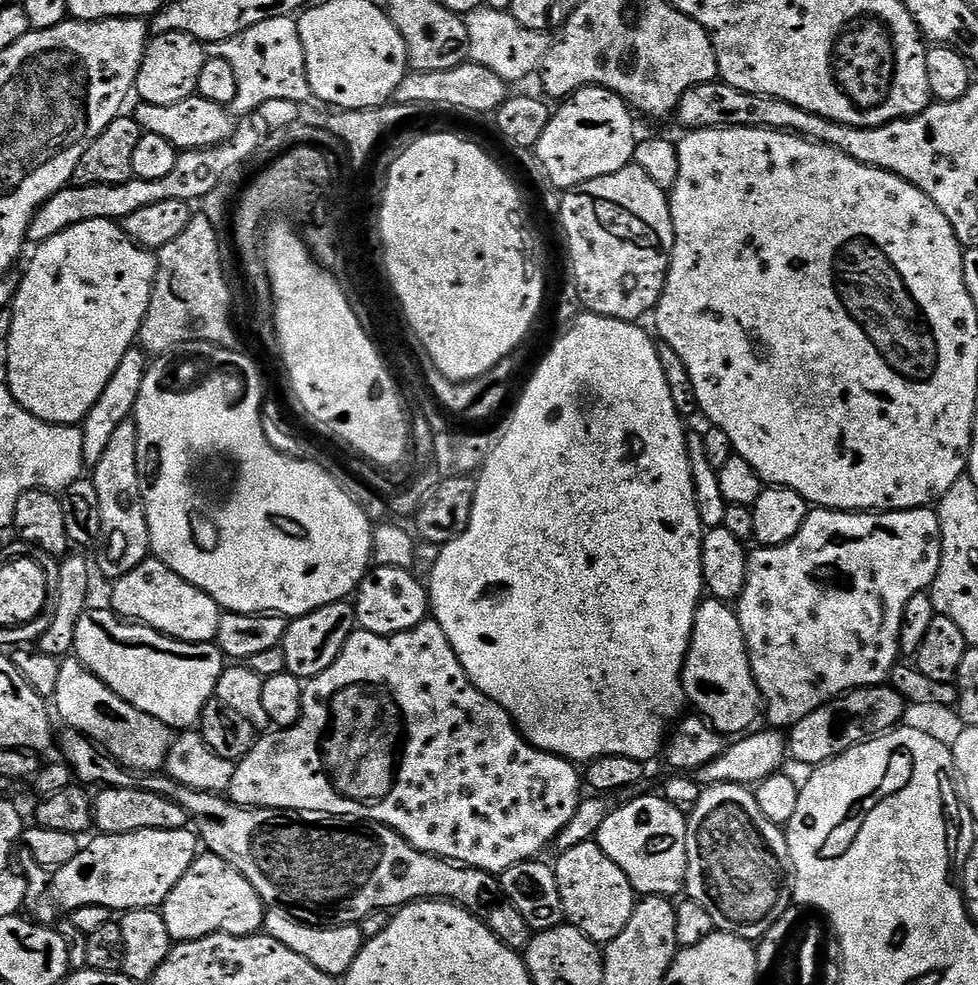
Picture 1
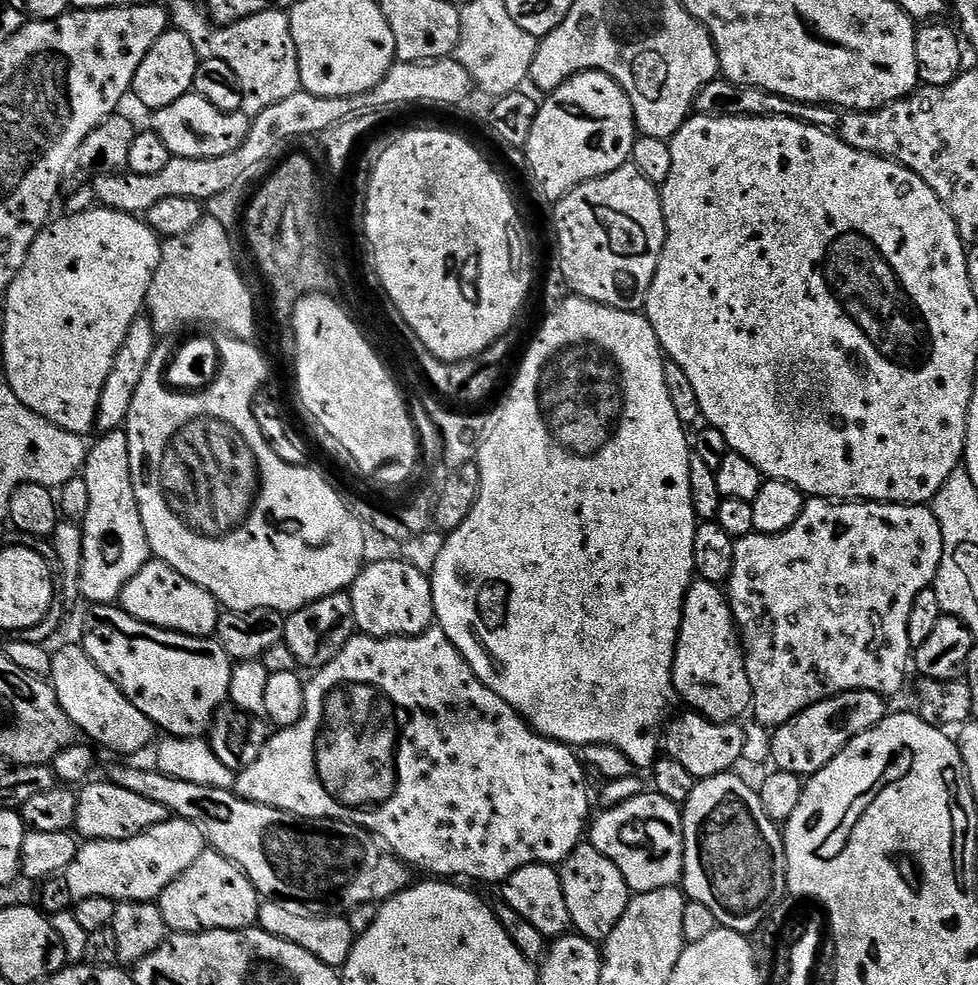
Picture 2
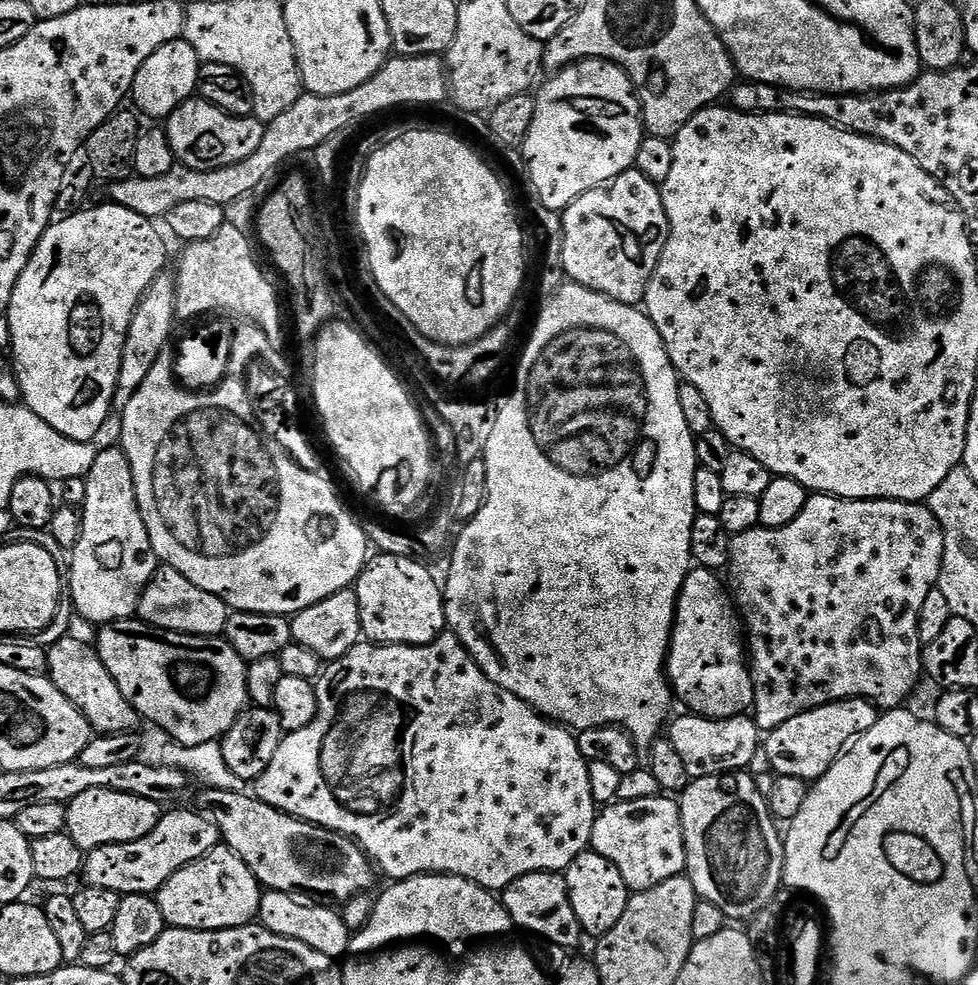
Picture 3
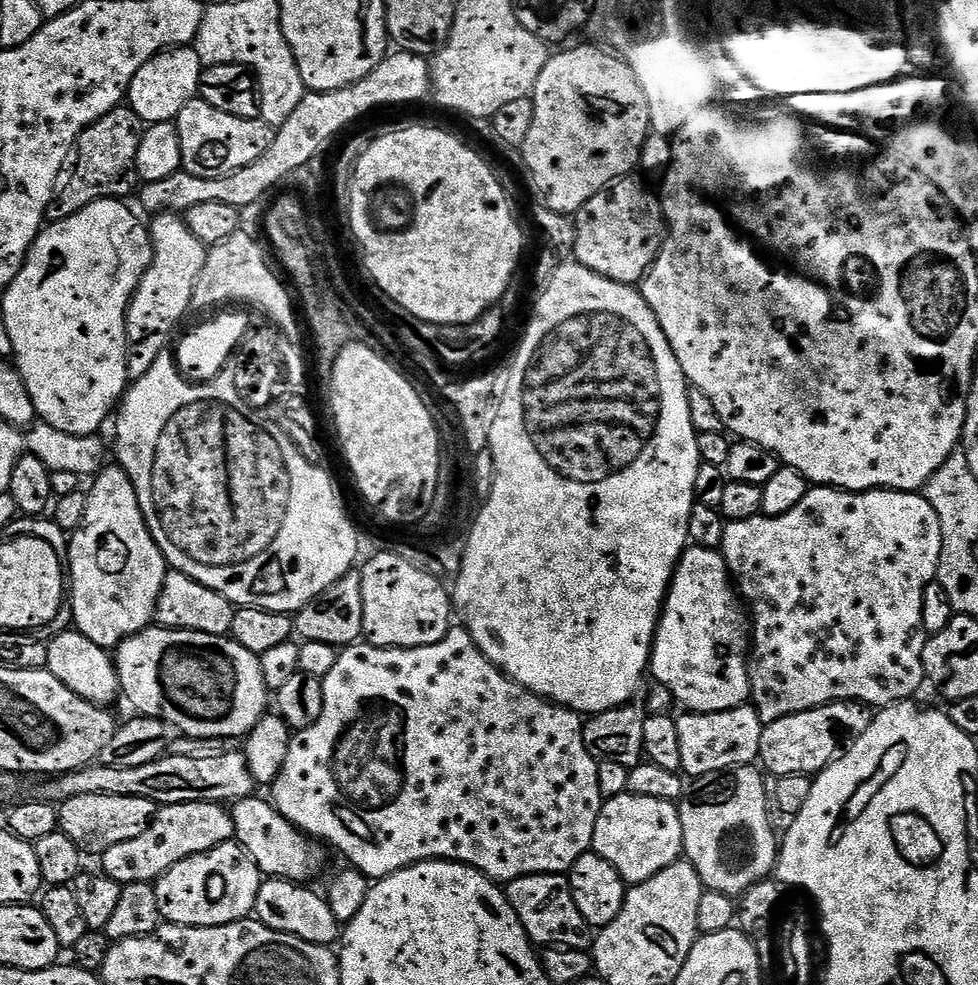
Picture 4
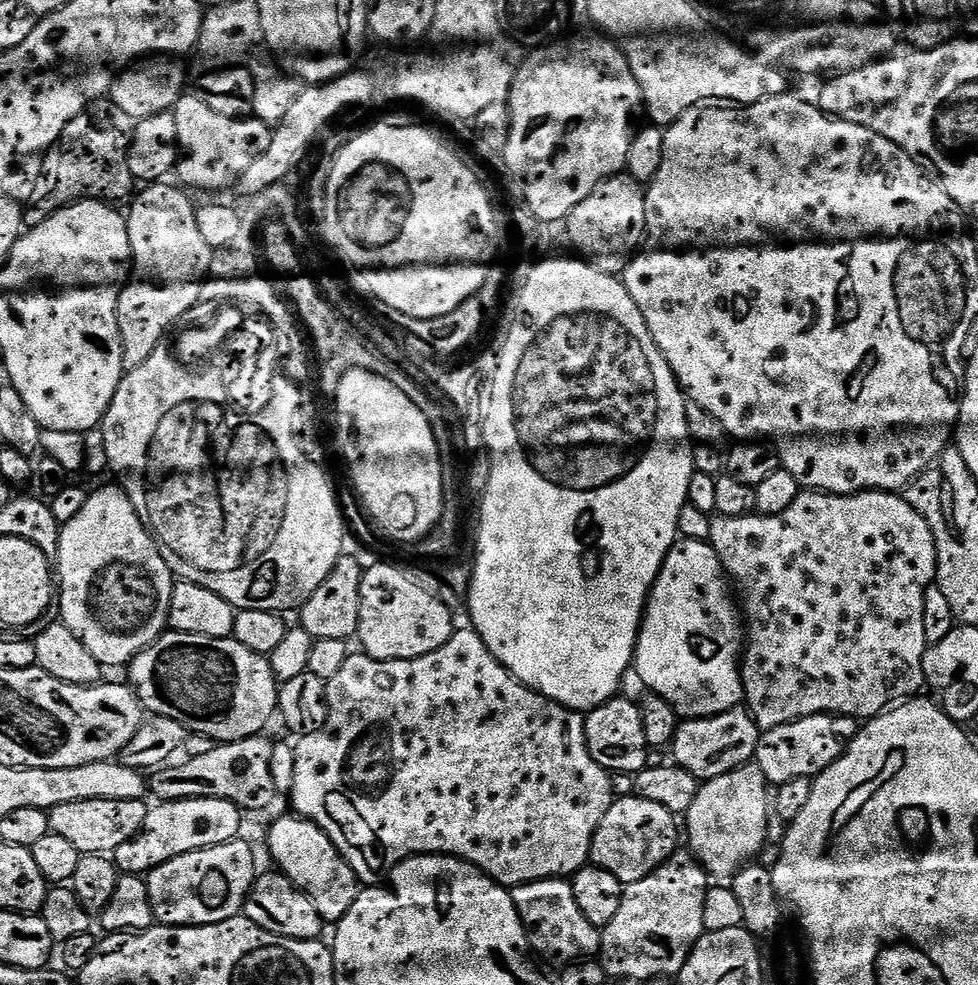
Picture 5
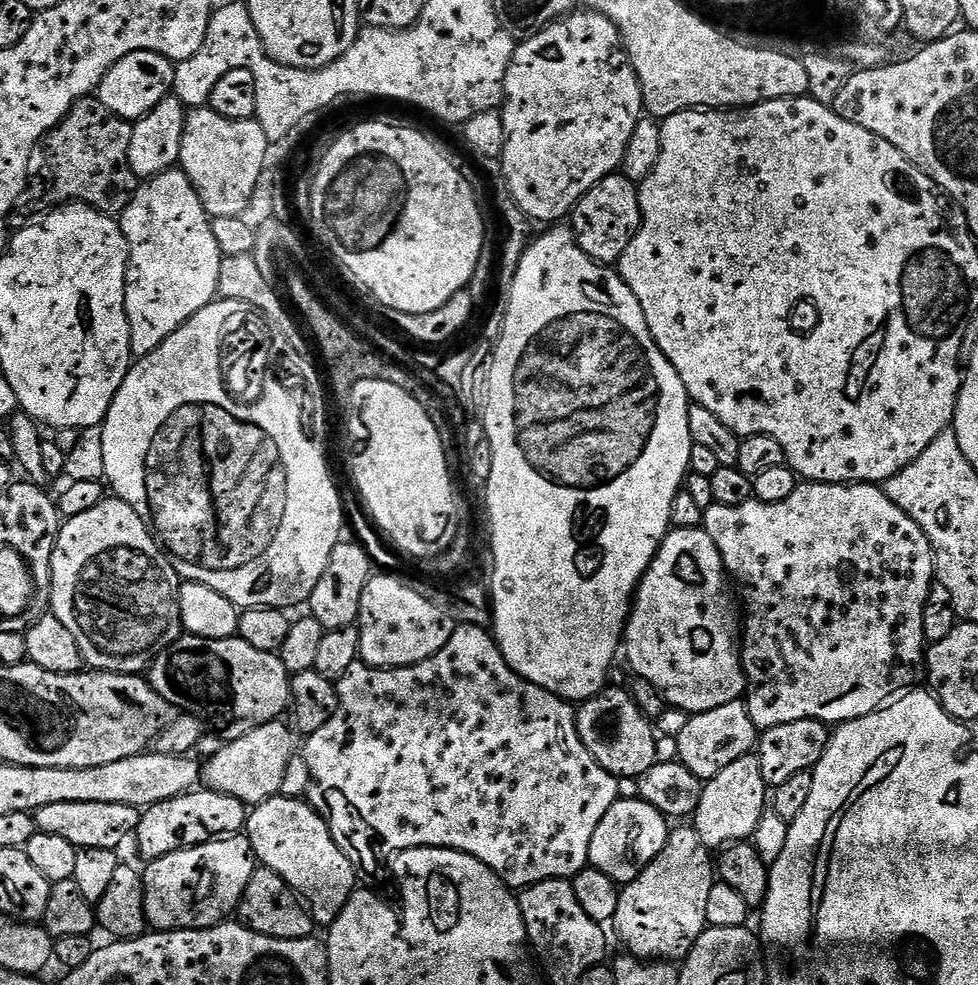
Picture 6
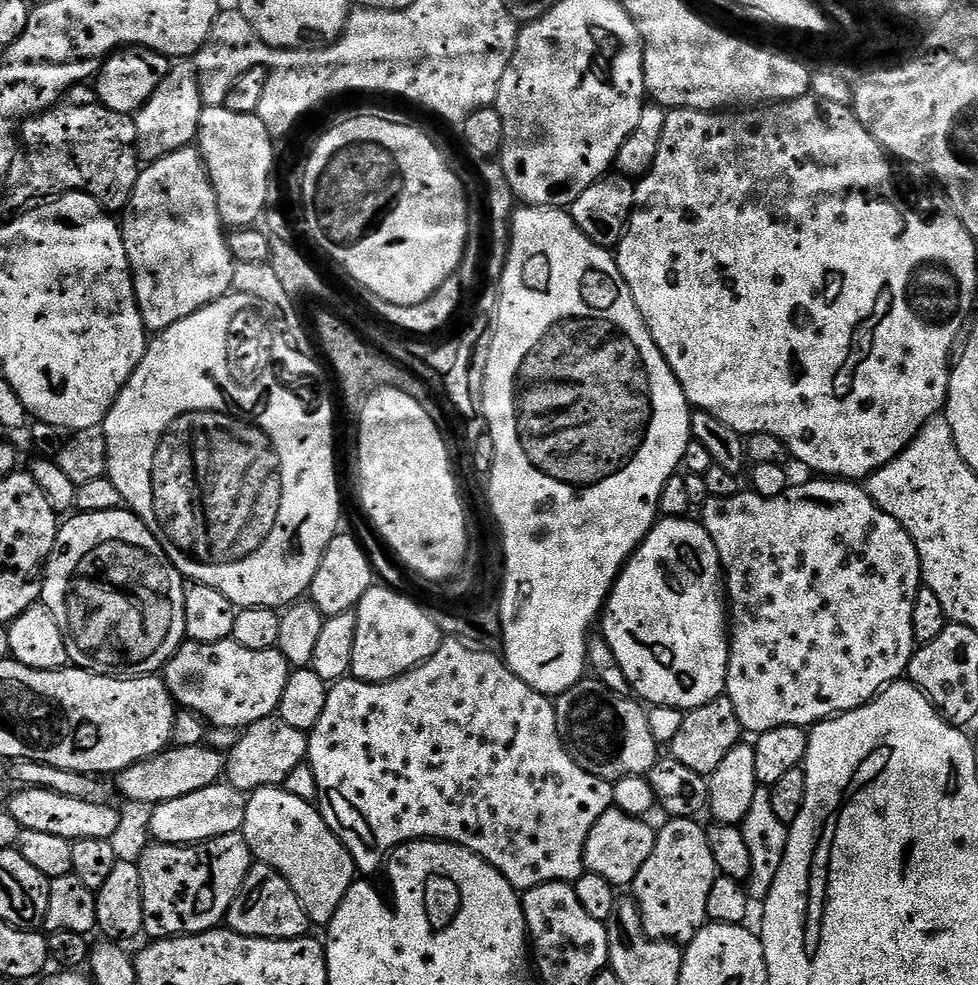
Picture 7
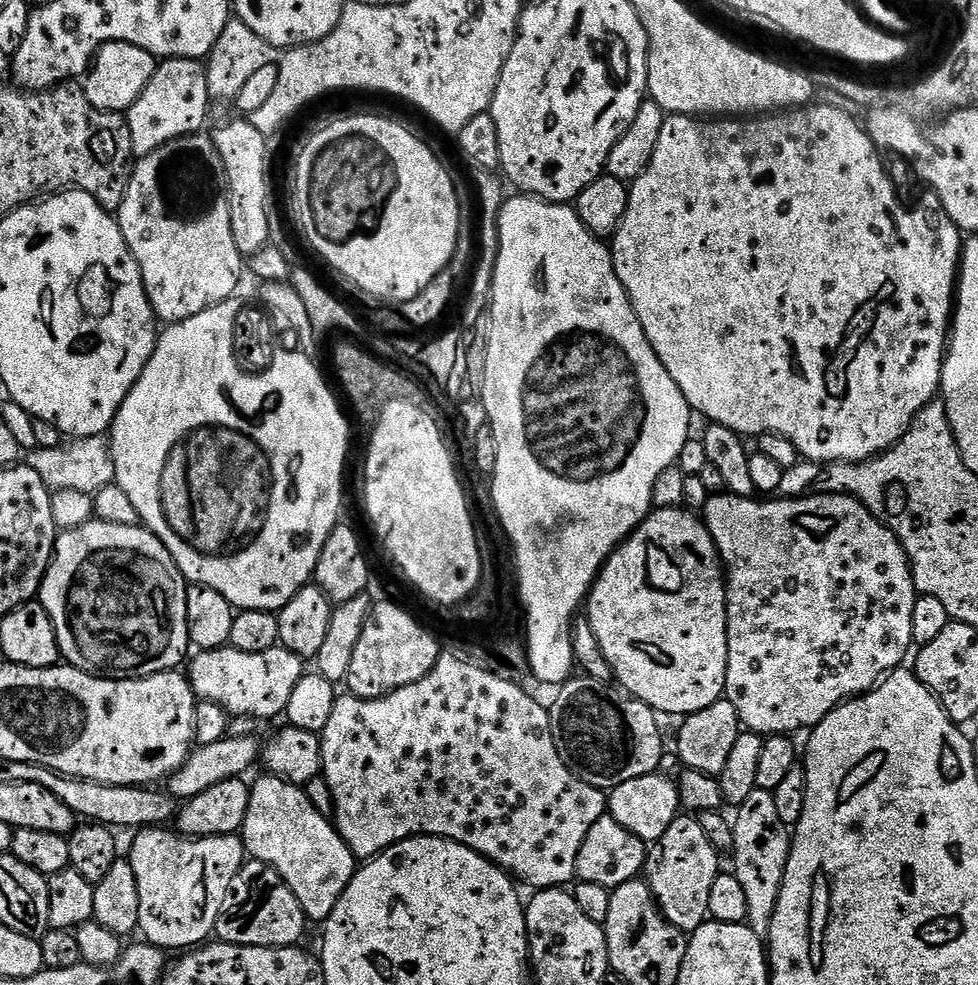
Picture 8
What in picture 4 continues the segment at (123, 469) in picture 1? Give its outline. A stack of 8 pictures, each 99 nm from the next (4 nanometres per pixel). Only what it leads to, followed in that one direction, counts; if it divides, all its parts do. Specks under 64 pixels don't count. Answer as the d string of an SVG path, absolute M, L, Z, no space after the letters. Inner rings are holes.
M105 466L96 473L91 484L92 489L87 489L86 492L87 500L85 502L84 520L81 522L80 527L71 533L70 539L72 539L72 545L68 548L68 560L66 556L66 572L70 577L70 602L72 598L72 620L76 623L73 624L75 631L81 632L86 638L90 638L90 642L94 642L100 648L115 650L126 638L144 631L145 628L149 627L155 621L158 594L162 594L162 582L170 569L164 560L163 554L158 550L158 546L154 542L150 530L146 526L144 515L138 506L138 494L134 490L130 478L124 473L123 468L119 466L113 466L113 468L111 466Z

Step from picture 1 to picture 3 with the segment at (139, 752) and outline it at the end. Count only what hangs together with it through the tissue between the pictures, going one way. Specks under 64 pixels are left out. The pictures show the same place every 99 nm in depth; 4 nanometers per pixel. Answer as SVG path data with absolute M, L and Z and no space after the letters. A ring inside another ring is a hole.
M72 634L65 635L63 640L48 649L47 675L52 684L58 686L58 690L62 690L62 694L66 694L74 706L78 706L97 733L117 736L123 732L132 734L137 731L136 723L141 723L142 717L136 713L134 706L130 706L130 702L126 702L122 690L118 690L118 682L110 678L110 670L106 670L91 643L83 644L75 640Z

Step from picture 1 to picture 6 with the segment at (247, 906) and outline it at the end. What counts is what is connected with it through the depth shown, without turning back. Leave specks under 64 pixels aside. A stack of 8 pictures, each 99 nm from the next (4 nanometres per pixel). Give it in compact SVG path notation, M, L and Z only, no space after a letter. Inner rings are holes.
M247 835L229 836L202 846L183 848L151 861L143 869L146 918L153 929L170 932L178 928L210 928L237 911L246 886L258 867Z

